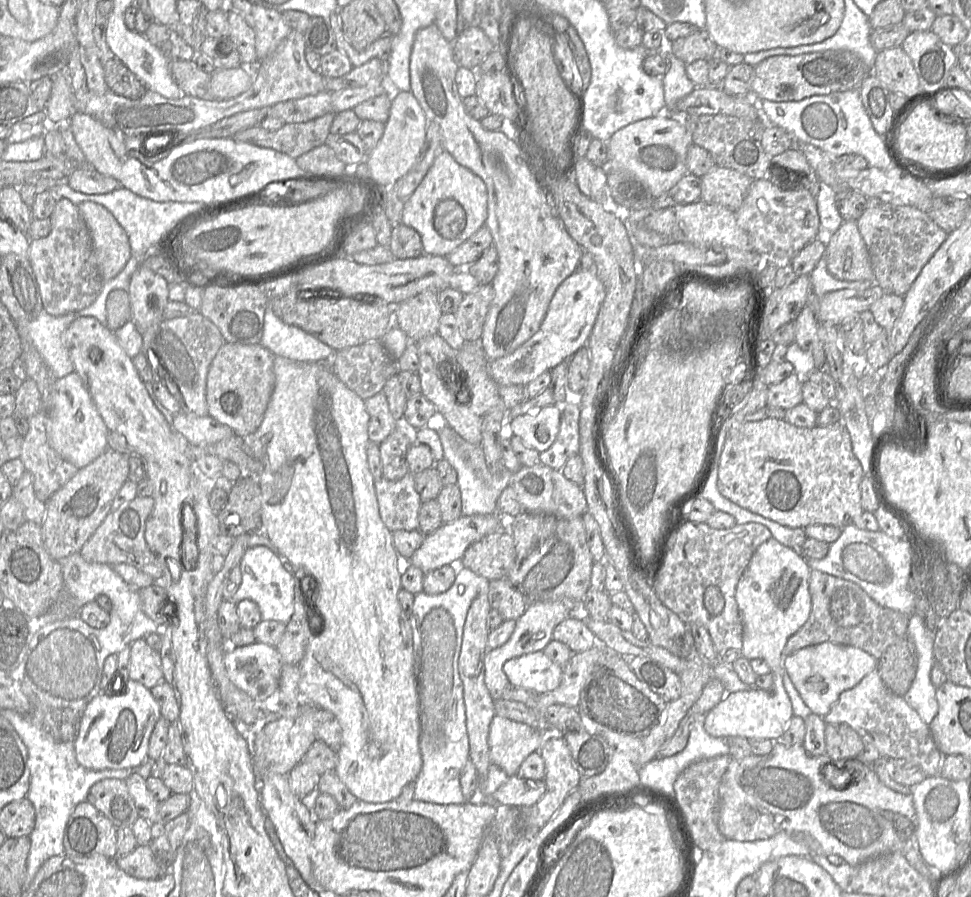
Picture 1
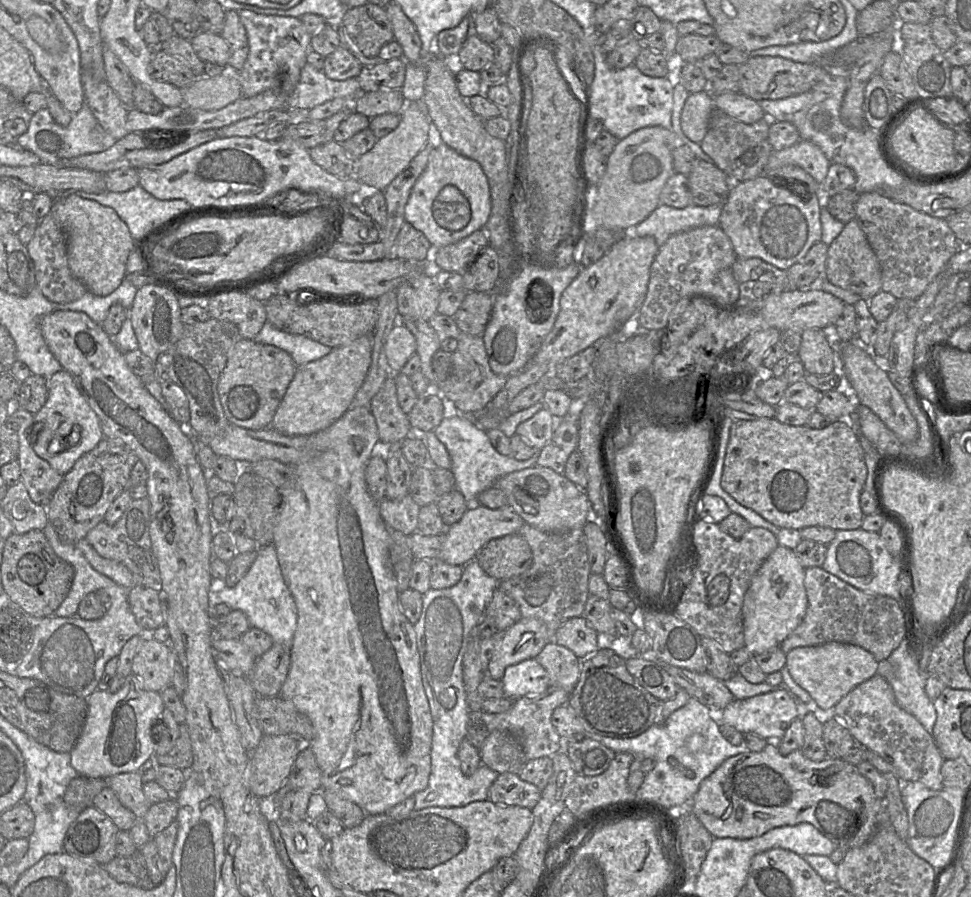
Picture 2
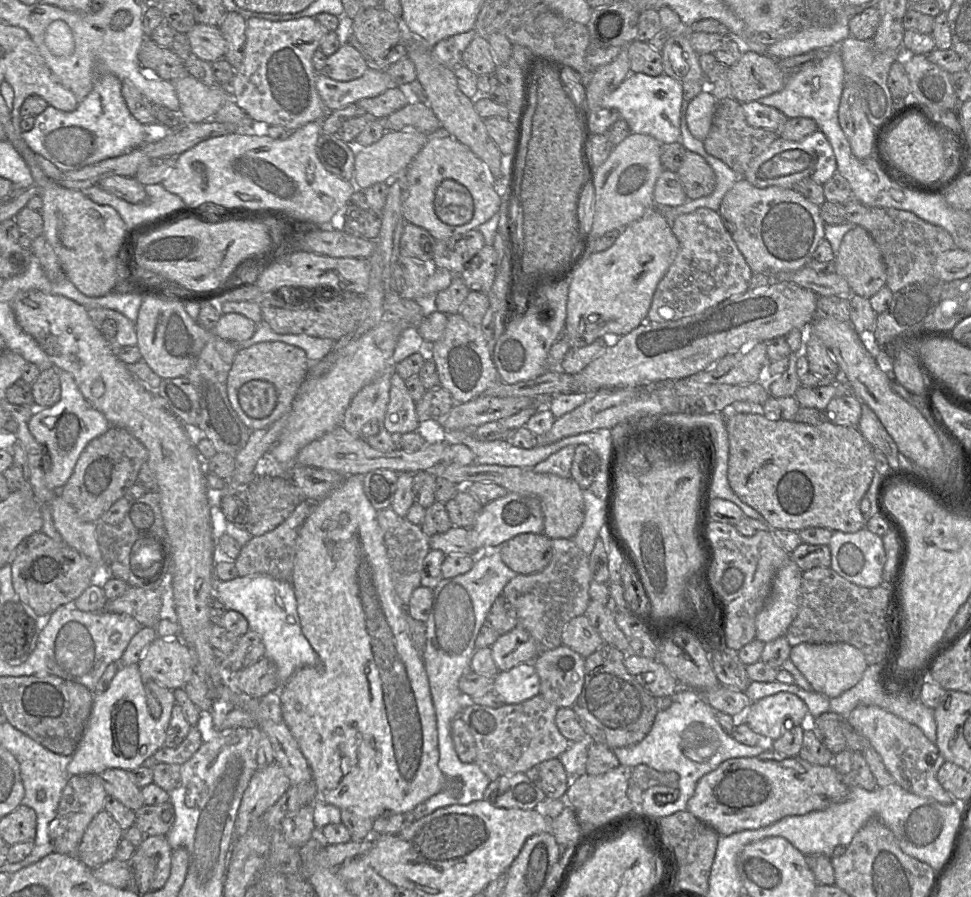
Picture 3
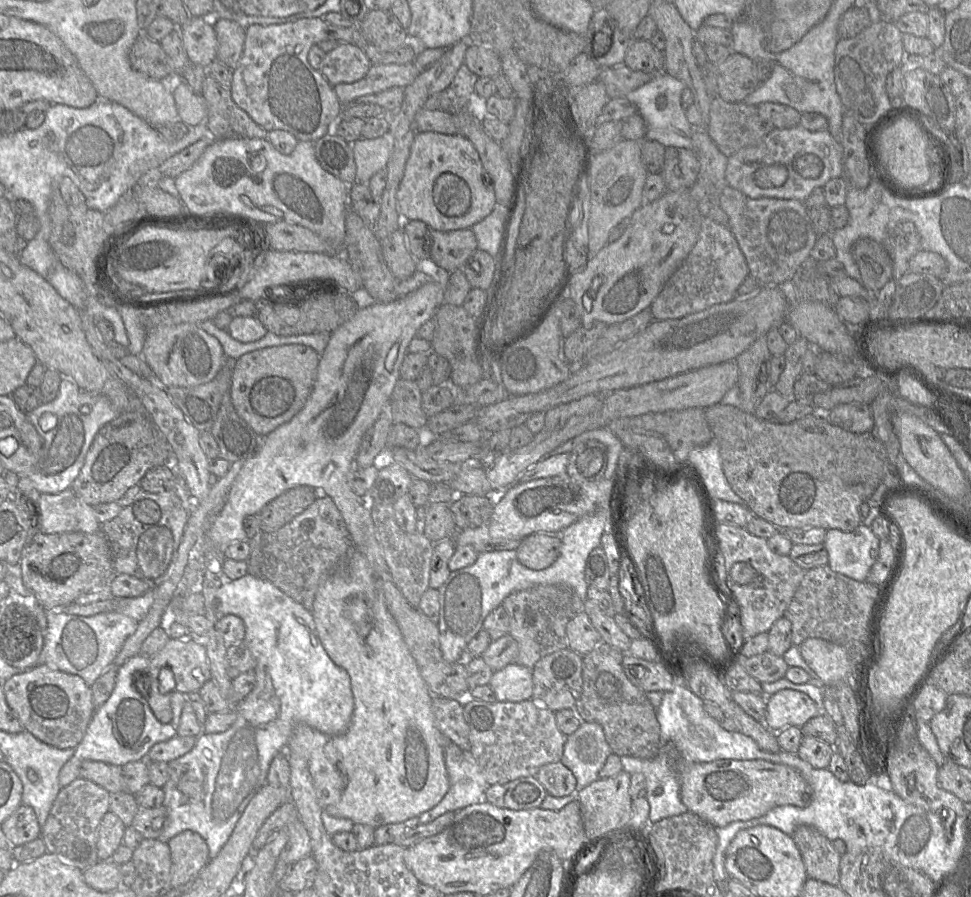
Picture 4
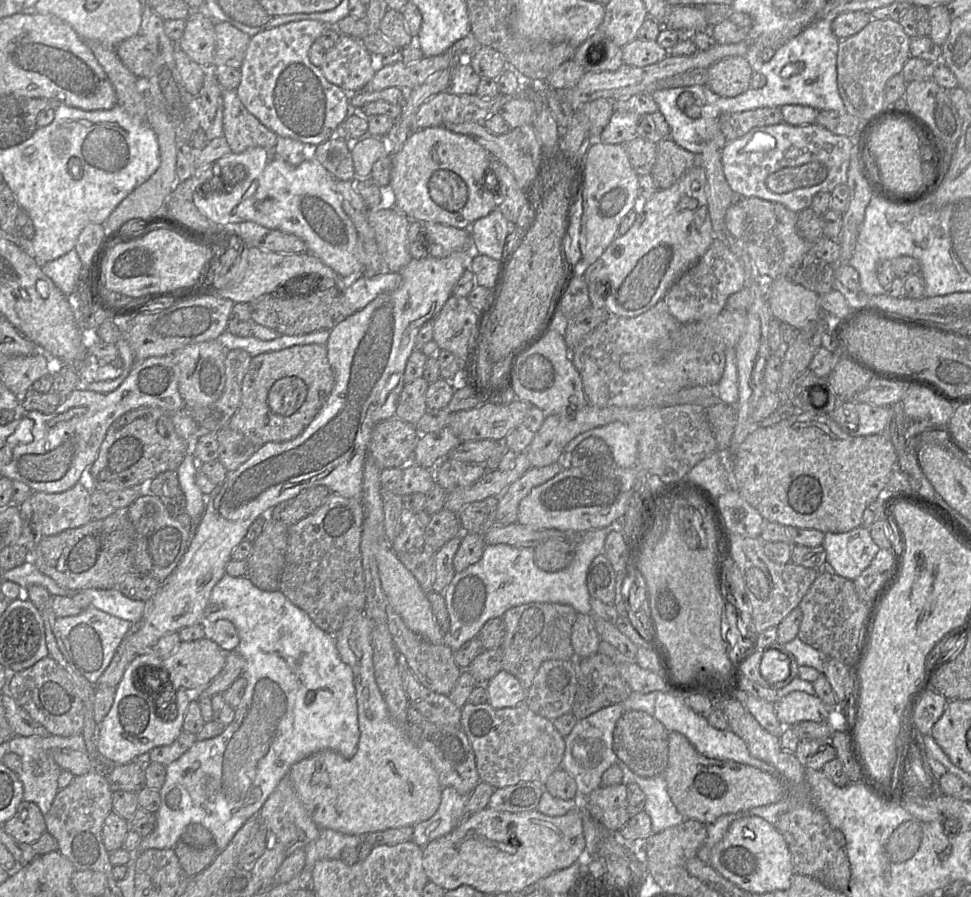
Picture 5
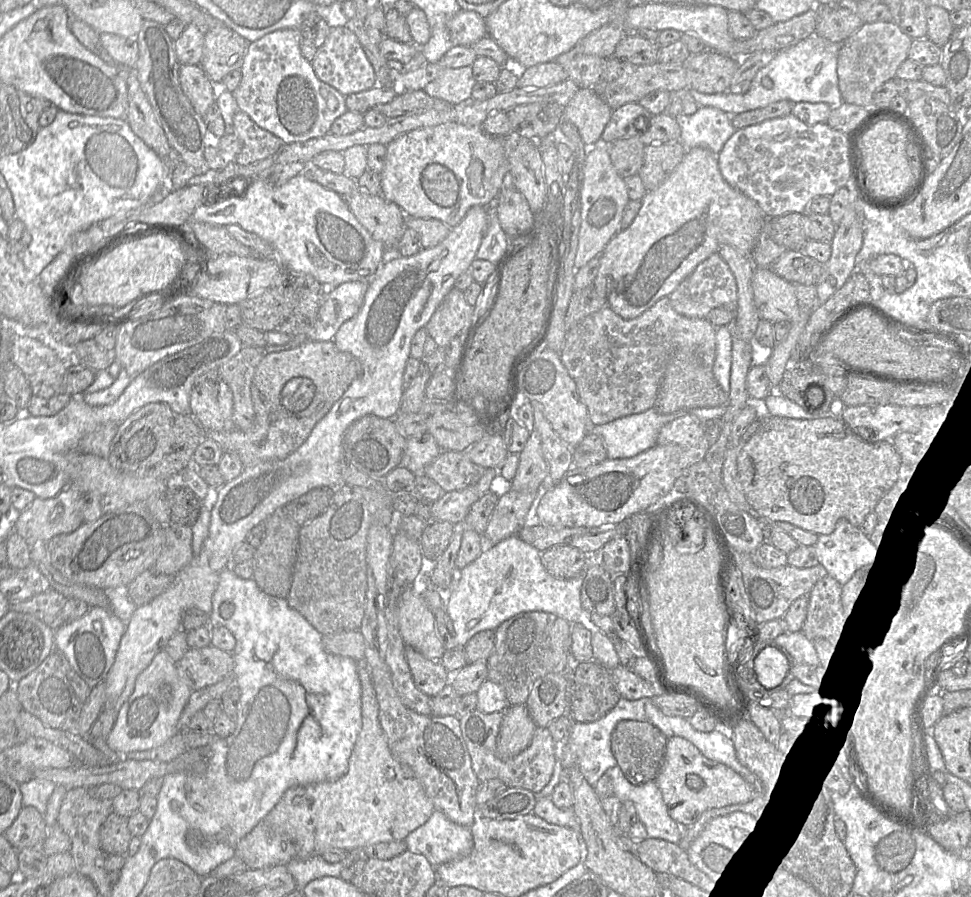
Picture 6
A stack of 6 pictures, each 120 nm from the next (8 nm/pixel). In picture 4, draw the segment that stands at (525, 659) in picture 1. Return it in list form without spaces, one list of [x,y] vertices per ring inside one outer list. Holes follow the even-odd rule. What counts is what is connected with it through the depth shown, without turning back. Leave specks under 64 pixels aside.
[[[511,663],[501,670],[494,671],[489,686],[498,702],[522,702],[531,700],[533,695],[532,670]]]

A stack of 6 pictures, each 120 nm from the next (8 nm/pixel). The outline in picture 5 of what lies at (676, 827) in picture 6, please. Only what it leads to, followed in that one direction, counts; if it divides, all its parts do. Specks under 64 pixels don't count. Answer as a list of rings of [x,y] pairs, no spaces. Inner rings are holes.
[[[618,761],[622,769],[622,783],[637,783],[646,796],[644,811],[650,816],[652,833],[659,833],[667,828],[677,826],[686,819],[673,804],[667,789],[664,774],[644,778],[632,772],[626,764]]]

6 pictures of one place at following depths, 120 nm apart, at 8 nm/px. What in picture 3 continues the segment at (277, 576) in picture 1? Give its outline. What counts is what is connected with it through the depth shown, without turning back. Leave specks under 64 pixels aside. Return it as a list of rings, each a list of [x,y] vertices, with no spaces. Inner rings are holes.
[[[254,573],[220,581],[216,591],[225,609],[241,613],[248,622],[249,630],[261,637],[265,647],[264,656],[274,663],[280,688],[299,668],[319,664],[317,653],[302,633],[297,601],[290,583]]]

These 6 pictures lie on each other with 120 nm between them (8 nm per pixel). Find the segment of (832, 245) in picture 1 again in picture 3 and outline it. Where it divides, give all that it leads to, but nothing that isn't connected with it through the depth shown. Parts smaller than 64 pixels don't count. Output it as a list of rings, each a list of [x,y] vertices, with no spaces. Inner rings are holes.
[[[856,225],[848,231],[834,259],[835,273],[849,284],[852,293],[870,299],[886,286],[882,253],[869,232]]]

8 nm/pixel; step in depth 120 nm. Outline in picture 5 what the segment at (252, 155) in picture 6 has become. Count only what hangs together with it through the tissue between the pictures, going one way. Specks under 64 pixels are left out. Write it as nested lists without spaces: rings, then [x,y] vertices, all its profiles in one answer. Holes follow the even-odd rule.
[[[223,90],[221,99],[223,137],[232,153],[239,154],[254,147],[274,149],[278,135],[247,111],[236,90]]]

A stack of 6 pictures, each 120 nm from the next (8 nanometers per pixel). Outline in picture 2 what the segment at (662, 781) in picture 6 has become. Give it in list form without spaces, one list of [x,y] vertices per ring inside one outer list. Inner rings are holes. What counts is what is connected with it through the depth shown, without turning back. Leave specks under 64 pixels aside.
[[[778,742],[767,744],[761,752],[744,752],[725,760],[709,777],[705,778],[691,801],[691,811],[705,826],[714,838],[751,839],[762,836],[771,829],[782,826],[793,826],[800,823],[809,823],[831,840],[839,849],[850,849],[860,846],[870,839],[878,824],[888,821],[886,809],[883,808],[883,800],[875,795],[872,784],[862,776],[857,767],[847,763],[841,758],[829,758],[820,762],[814,762],[804,756],[801,750],[793,751],[788,755],[782,755],[778,748]]]

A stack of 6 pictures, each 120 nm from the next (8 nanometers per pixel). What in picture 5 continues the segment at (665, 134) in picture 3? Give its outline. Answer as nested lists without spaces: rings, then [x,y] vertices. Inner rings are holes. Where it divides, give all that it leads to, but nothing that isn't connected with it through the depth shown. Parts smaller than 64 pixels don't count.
[[[704,85],[683,86],[660,89],[651,93],[658,105],[658,111],[664,116],[669,125],[669,138],[683,149],[698,155],[709,142],[715,142],[719,149],[727,143],[713,112],[704,112],[697,119],[688,117],[677,104],[677,97],[683,92],[693,94],[696,105],[702,107]]]

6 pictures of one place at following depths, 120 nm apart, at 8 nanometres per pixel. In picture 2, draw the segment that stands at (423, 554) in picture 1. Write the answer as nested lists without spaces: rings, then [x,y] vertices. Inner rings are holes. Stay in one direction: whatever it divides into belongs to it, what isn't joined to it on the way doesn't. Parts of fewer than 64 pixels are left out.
[[[479,505],[475,509],[468,509],[457,523],[446,528],[443,547],[438,560],[435,561],[464,567],[475,559],[478,551],[489,541],[505,535],[516,534],[524,524],[523,518],[510,505],[499,509]]]

